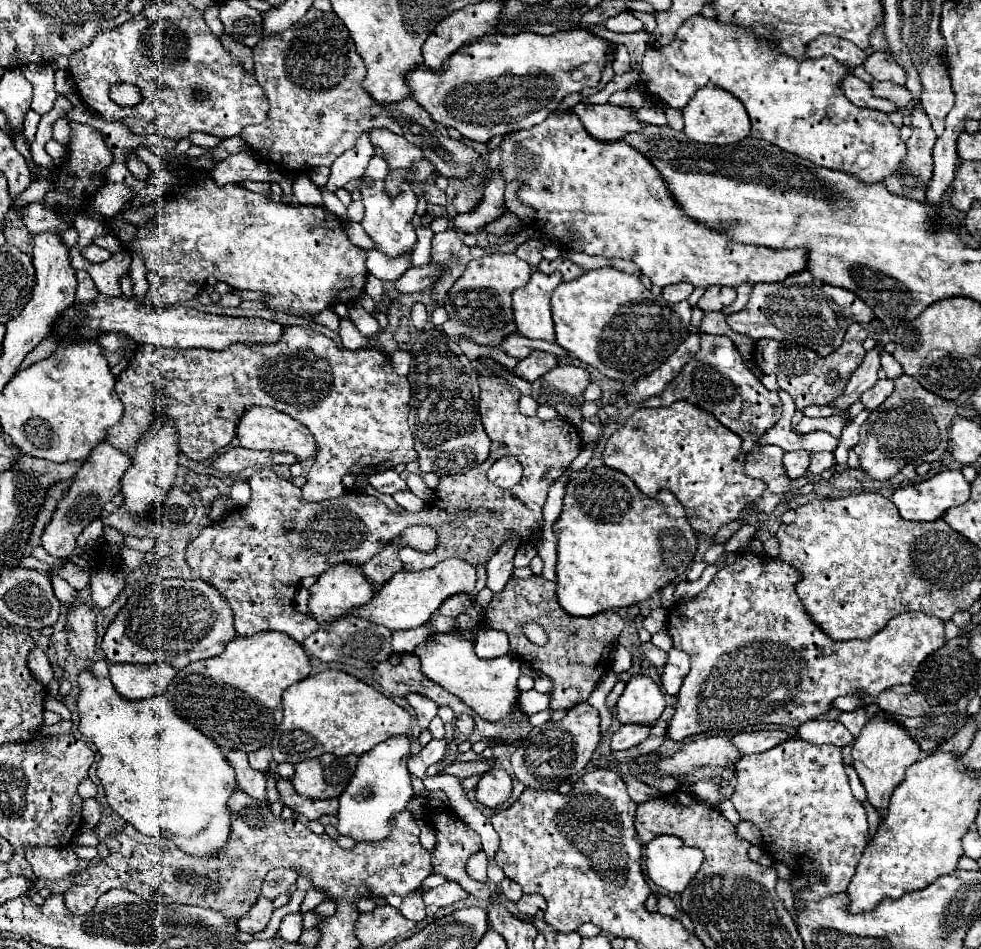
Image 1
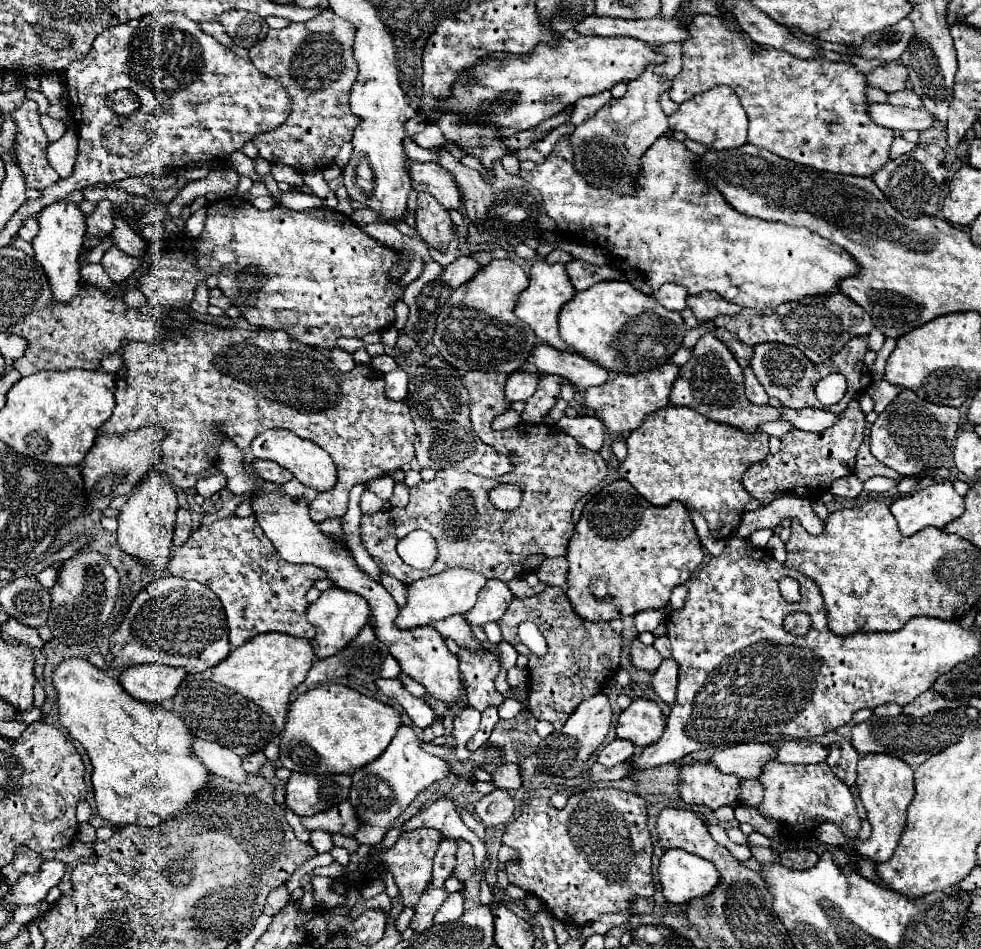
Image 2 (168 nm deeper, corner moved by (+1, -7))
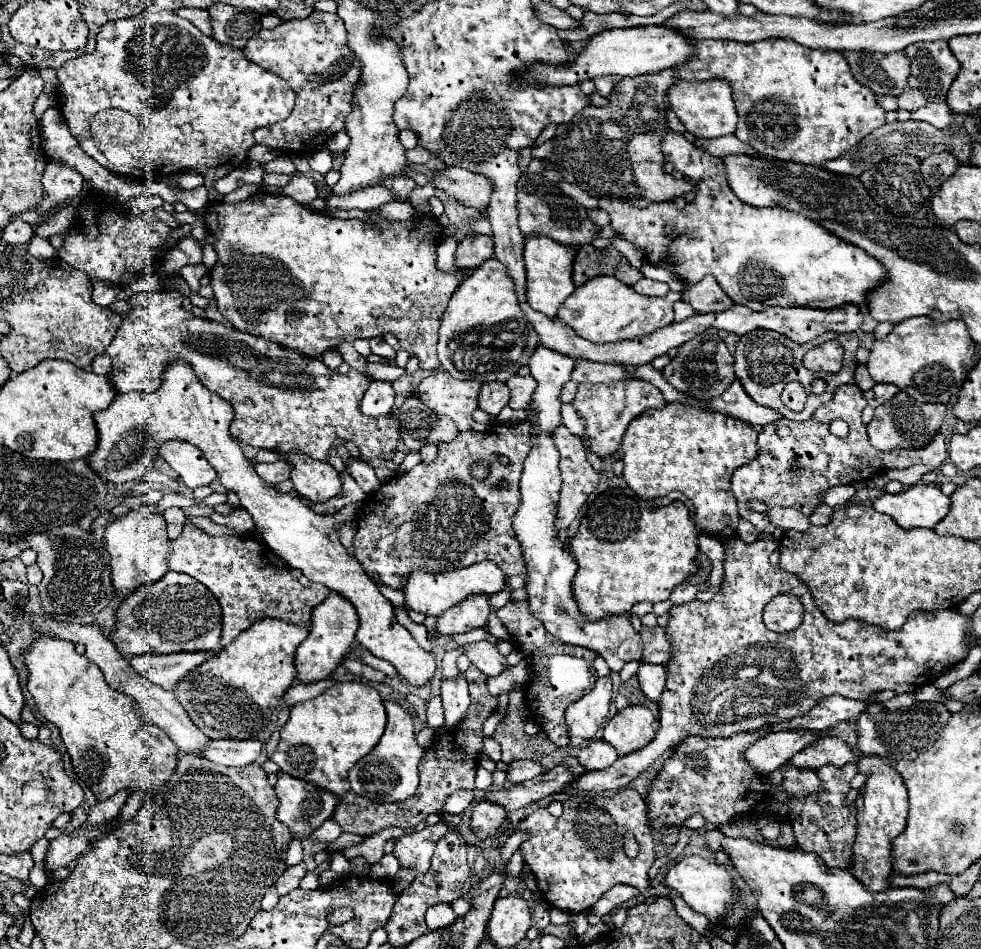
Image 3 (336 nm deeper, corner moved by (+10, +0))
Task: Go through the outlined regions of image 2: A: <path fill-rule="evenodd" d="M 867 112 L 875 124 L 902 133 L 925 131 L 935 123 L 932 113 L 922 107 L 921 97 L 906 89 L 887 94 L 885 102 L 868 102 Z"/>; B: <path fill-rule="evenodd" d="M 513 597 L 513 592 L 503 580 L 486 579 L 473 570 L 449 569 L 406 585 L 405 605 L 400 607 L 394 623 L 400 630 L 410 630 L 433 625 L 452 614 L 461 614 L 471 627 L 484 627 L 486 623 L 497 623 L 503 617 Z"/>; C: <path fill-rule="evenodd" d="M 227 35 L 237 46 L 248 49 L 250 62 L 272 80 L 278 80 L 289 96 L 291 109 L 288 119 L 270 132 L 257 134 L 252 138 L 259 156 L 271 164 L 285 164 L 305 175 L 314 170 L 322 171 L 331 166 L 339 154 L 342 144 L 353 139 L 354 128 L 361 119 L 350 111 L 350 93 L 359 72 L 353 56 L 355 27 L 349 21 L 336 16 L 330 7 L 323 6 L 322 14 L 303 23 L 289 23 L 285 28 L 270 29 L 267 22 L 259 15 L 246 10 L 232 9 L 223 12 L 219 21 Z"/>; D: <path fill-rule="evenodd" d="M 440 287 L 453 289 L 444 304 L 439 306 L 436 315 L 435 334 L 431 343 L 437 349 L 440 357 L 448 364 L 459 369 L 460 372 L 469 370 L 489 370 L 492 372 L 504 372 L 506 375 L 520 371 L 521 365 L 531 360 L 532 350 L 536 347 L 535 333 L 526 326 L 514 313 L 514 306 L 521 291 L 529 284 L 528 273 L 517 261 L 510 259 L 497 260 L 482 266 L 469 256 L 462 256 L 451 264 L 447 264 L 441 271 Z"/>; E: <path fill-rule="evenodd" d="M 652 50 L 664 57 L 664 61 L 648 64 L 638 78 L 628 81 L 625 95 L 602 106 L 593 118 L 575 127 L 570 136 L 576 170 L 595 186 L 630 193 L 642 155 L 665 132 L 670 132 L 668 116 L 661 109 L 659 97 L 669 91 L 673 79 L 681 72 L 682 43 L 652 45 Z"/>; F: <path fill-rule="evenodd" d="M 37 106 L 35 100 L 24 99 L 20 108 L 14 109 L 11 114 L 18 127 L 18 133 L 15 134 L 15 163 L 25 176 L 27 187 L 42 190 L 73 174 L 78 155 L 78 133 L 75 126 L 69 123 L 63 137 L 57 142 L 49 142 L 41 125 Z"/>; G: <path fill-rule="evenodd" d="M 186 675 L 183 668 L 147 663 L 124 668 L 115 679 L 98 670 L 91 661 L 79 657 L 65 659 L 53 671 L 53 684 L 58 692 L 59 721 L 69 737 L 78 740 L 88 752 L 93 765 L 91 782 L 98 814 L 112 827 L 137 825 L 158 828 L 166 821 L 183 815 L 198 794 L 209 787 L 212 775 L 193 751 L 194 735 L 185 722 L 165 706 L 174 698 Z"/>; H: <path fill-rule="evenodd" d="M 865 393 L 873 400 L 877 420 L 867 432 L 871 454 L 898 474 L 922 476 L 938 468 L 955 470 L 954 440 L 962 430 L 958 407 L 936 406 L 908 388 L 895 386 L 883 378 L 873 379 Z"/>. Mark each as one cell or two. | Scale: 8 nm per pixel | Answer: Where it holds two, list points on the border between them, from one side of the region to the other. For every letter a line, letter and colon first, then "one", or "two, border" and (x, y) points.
A: two, border (886, 101), (893, 105), (911, 108), (921, 107)
B: two, border (486, 579), (483, 586), (477, 592), (472, 608), (463, 614)
C: two, border (270, 29), (262, 39), (248, 49)
D: two, border (482, 267), (469, 279), (453, 289)
E: one
F: two, border (49, 142), (45, 149), (45, 159), (60, 178)
G: two, border (115, 679), (136, 699), (164, 705)
H: two, border (902, 388), (894, 400), (878, 413)

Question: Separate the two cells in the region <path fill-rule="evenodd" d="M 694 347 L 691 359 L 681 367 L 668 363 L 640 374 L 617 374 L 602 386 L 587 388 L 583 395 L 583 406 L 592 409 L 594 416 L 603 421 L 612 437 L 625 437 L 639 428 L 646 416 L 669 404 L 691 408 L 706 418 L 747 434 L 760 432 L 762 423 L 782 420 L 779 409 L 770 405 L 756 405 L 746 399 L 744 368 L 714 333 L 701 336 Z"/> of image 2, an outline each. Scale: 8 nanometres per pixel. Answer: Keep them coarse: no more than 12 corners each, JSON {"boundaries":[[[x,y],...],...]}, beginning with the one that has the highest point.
{"boundaries":[[[714,333],[680,367],[670,405],[747,434],[782,420],[746,399],[744,368]],[[677,364],[617,374],[587,388],[612,437],[668,407]]]}

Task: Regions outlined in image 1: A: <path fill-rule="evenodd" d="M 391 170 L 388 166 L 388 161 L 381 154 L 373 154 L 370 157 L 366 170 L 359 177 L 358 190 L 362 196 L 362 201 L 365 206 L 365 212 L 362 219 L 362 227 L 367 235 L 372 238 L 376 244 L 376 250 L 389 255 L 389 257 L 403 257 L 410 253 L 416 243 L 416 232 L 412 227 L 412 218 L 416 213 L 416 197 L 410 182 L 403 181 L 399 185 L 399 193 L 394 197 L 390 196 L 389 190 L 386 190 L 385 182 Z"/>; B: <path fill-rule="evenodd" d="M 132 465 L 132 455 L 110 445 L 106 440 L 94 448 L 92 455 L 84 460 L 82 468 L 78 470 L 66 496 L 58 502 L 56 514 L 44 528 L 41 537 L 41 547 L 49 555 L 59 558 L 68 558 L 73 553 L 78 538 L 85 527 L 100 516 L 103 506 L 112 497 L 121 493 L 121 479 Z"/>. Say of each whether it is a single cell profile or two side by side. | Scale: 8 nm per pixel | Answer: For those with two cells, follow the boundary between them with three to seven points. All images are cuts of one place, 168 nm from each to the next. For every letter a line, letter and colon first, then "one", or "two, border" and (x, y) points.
A: one
B: one

